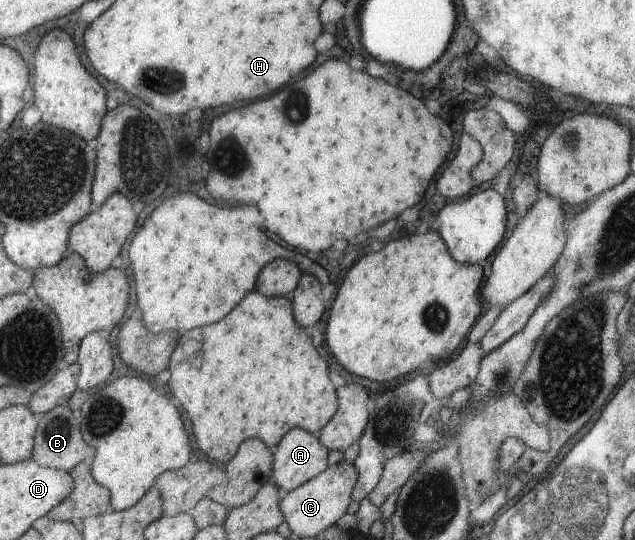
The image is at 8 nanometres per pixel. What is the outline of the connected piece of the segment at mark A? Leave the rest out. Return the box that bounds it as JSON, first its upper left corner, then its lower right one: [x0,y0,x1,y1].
[271,428,329,493]

